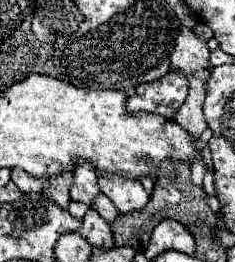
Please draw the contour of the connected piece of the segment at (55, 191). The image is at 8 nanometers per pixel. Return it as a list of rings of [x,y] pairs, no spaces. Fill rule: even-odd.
[[[61,172],[61,174],[49,178],[49,186],[43,192],[51,200],[55,200],[61,208],[67,208],[69,206],[69,186],[71,186],[71,174]]]

